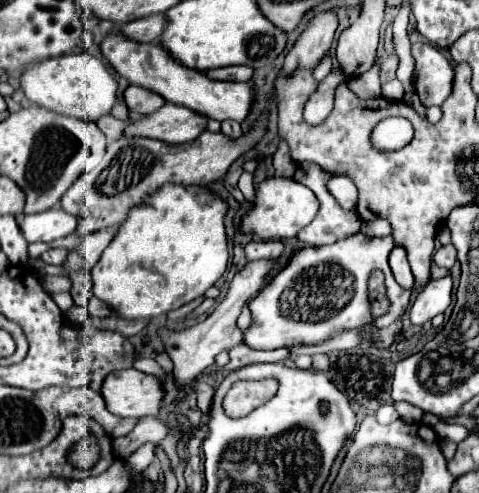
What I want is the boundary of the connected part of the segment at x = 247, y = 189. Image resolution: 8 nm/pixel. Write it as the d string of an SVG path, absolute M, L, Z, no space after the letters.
M244 171L238 181L238 187L244 195L245 201L252 203L255 198L255 188L254 188L254 176L253 174Z

